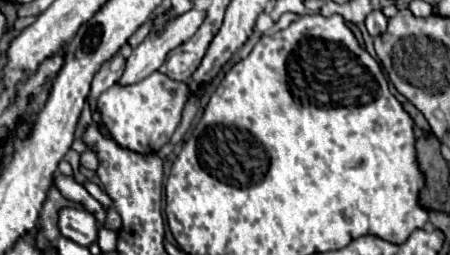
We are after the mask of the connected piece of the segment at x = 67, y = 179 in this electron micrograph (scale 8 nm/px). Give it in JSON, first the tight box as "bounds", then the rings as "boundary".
{"bounds":[54,170,106,224],"boundary":[[[56,170],[56,172],[54,172],[54,184],[56,184],[56,188],[60,190],[60,194],[62,194],[64,198],[68,198],[68,200],[72,200],[72,202],[78,202],[84,210],[92,212],[100,224],[104,222],[104,218],[106,218],[104,208],[100,206],[100,202],[96,202],[96,200],[88,194],[88,190],[86,190],[80,182],[76,182],[72,176],[64,176],[60,170]]]}

